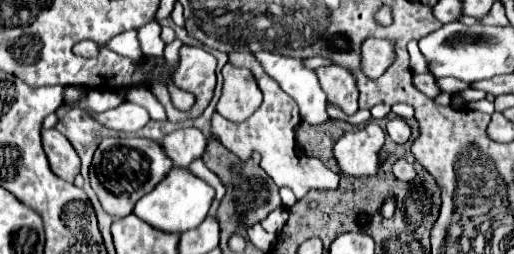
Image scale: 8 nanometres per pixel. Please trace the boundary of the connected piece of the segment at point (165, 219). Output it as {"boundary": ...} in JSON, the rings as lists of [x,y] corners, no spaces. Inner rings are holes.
{"boundary":[[[171,168],[171,172],[165,176],[165,180],[159,182],[149,194],[145,194],[135,204],[133,214],[157,230],[181,234],[191,228],[197,228],[207,218],[213,196],[215,196],[215,190],[205,180],[197,178],[195,174],[191,174],[185,168]]]}

